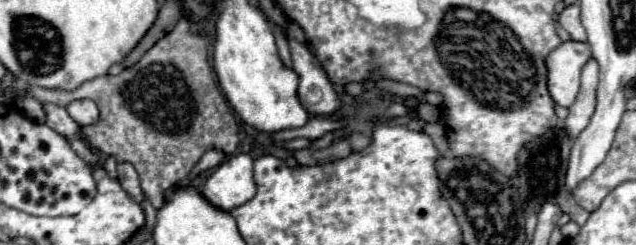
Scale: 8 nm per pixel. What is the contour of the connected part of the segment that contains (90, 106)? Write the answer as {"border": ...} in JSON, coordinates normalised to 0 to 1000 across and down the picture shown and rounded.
{"border":[[[143,408],[112,416],[112,433],[105,433],[105,457],[108,457],[112,482],[118,482],[118,498],[124,498],[127,514],[140,514],[140,506],[153,506],[153,498],[156,498],[156,441],[153,441],[149,416],[143,416]]]}

